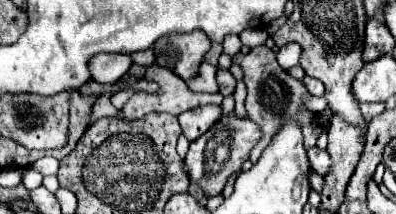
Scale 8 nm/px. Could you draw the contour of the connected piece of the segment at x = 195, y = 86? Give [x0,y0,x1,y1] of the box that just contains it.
[187,63,217,93]

